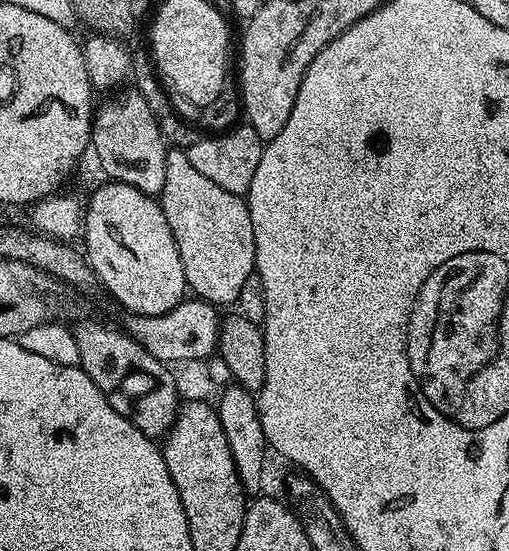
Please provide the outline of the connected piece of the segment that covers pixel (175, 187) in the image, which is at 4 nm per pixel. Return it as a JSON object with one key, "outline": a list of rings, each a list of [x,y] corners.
{"outline":[[[173,147],[166,153],[164,186],[160,193],[160,203],[164,210],[164,218],[168,218],[172,238],[176,238],[176,246],[180,250],[180,262],[184,262],[187,289],[197,299],[207,300],[209,304],[233,305],[240,298],[240,290],[244,287],[246,279],[256,272],[254,266],[256,238],[252,234],[249,203],[243,197],[228,194],[228,190],[220,190],[216,182],[204,178],[204,174],[200,174],[200,170],[196,170],[196,166],[188,162],[183,149]]]}

